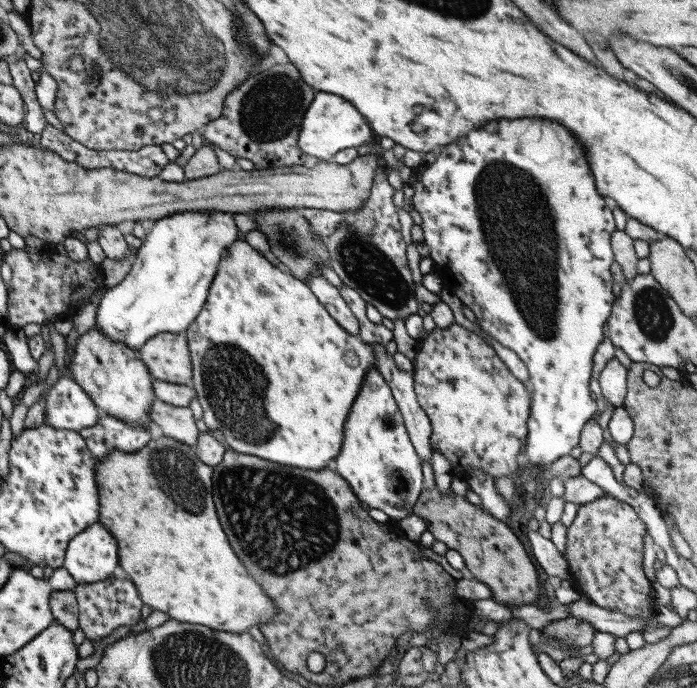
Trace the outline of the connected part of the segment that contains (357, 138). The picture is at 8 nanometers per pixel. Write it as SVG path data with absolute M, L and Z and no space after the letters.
M317 92L301 120L297 146L305 156L315 156L321 158L323 162L331 162L331 158L337 152L343 152L343 148L357 148L363 142L371 142L373 138L375 138L373 130L369 128L365 118L357 112L357 108L353 108L347 100L339 96Z

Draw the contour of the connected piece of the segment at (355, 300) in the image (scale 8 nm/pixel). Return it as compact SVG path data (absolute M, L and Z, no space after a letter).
M343 286L343 288L339 288L339 292L341 292L343 300L347 302L347 306L351 308L351 312L357 316L357 322L359 322L359 332L357 332L357 336L359 336L359 340L363 340L363 342L369 344L369 346L381 344L383 348L385 348L389 342L393 342L393 330L387 330L385 326L375 326L375 324L371 324L371 322L367 320L367 312L365 312L367 302L361 300L361 296L359 296L357 290L353 290L353 288L349 288L349 286Z

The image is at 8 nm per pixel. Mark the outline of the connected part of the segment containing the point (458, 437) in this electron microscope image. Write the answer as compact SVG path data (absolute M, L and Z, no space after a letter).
M451 324L449 328L433 328L429 334L425 334L425 338L421 338L415 346L415 360L413 360L413 390L415 390L415 398L419 402L419 406L423 408L423 412L427 414L427 418L431 420L431 446L433 446L433 452L439 452L447 462L449 462L449 472L451 472L451 478L467 478L469 472L485 472L493 478L511 478L513 484L521 484L521 476L523 476L523 466L517 464L517 454L523 452L523 448L527 446L527 418L531 414L531 390L529 390L529 384L523 384L517 376L513 376L509 372L509 368L503 364L503 360L495 354L495 350L491 346L487 346L479 336L475 336L473 332L467 332L465 328L457 326L457 324Z

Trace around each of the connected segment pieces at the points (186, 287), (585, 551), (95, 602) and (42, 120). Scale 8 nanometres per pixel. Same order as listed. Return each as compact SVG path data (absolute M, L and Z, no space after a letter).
M179 212L153 222L127 276L101 296L91 330L135 352L153 336L185 332L205 306L221 252L237 240L237 232L231 214L225 212Z
M605 494L577 506L575 520L567 528L565 558L573 572L573 584L581 588L589 602L601 608L615 608L631 618L653 614L655 602L649 598L651 582L647 582L641 570L645 530L647 526L635 510L613 496Z
M113 574L107 580L101 580L95 584L77 582L75 598L79 606L79 628L85 632L87 642L91 642L93 638L103 640L117 626L123 626L123 624L135 626L139 622L139 610L143 606L137 594L137 586L131 580L117 580Z
M15 52L15 54L9 54L9 56L3 56L3 60L7 62L7 72L9 76L13 78L13 86L19 90L23 102L25 102L25 122L27 122L27 132L31 134L43 134L45 126L47 124L47 118L45 118L45 110L39 106L37 98L35 98L35 82L31 78L31 70L25 68L25 62L23 62L23 56L21 52Z

